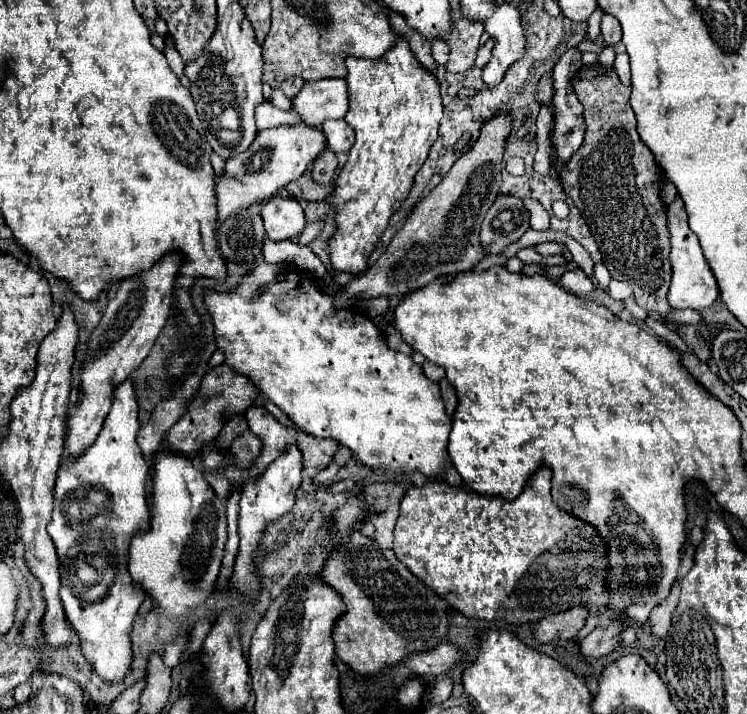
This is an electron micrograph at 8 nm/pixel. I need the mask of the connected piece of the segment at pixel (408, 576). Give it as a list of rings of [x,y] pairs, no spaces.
[[[359,530],[351,532],[345,544],[333,548],[325,560],[321,580],[329,584],[345,604],[345,612],[333,628],[335,654],[359,674],[375,674],[385,666],[399,664],[407,654],[431,650],[443,642],[447,634],[447,600],[413,576],[409,568],[397,560],[393,550],[383,550]]]

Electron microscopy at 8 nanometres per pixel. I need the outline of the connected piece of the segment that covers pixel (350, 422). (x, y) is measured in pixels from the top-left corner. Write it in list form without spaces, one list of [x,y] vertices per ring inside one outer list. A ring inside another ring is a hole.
[[[259,260],[253,270],[249,270],[247,274],[243,274],[239,278],[239,284],[233,290],[229,290],[229,292],[207,290],[203,302],[205,302],[205,308],[211,316],[211,320],[213,320],[215,344],[225,354],[225,364],[229,368],[233,368],[235,372],[239,372],[243,376],[249,376],[249,380],[259,388],[259,392],[265,398],[269,398],[303,432],[313,434],[313,436],[321,436],[321,438],[335,438],[341,446],[351,448],[355,460],[359,460],[367,466],[373,466],[373,468],[405,470],[405,472],[421,470],[425,476],[439,476],[443,470],[447,470],[451,466],[451,460],[447,456],[447,436],[449,436],[449,430],[451,430],[451,420],[445,416],[445,406],[443,406],[443,400],[441,400],[441,394],[439,394],[439,384],[427,380],[425,374],[423,374],[423,368],[417,366],[411,356],[401,354],[401,352],[393,352],[387,346],[385,336],[371,324],[371,320],[367,316],[353,314],[351,310],[345,310],[345,308],[341,308],[341,310],[333,308],[333,298],[327,292],[323,292],[307,272],[303,272],[303,270],[285,270],[283,262],[269,264],[269,262]]]

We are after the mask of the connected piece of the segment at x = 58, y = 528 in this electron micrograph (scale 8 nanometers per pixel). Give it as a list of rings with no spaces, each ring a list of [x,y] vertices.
[[[127,378],[125,382],[113,388],[111,410],[105,416],[103,428],[97,434],[95,442],[81,456],[67,456],[57,472],[55,484],[55,506],[51,522],[47,524],[47,532],[57,548],[57,556],[61,560],[61,602],[65,620],[77,632],[81,642],[81,652],[85,660],[93,666],[93,672],[107,680],[109,684],[125,680],[133,670],[133,622],[141,602],[145,600],[143,592],[131,586],[127,572],[127,554],[129,540],[135,530],[145,528],[145,520],[149,516],[147,510],[147,472],[149,466],[141,454],[137,444],[137,432],[141,428],[139,422],[139,406],[133,382]]]

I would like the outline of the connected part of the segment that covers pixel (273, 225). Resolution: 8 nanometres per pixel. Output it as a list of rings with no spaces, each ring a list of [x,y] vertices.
[[[277,194],[263,204],[261,218],[271,240],[285,240],[297,236],[305,228],[305,214],[295,196]]]

